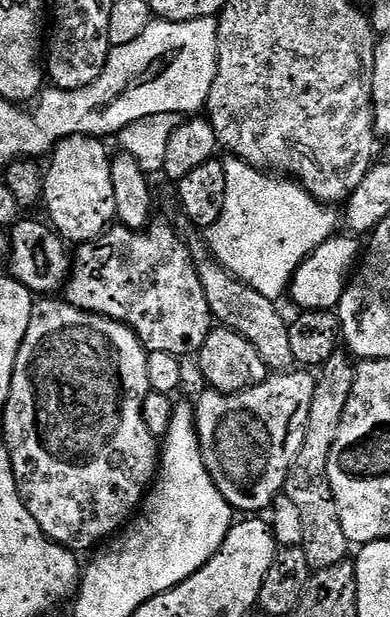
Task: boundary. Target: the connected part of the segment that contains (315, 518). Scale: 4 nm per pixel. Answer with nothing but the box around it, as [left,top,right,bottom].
[283,351,356,571]

